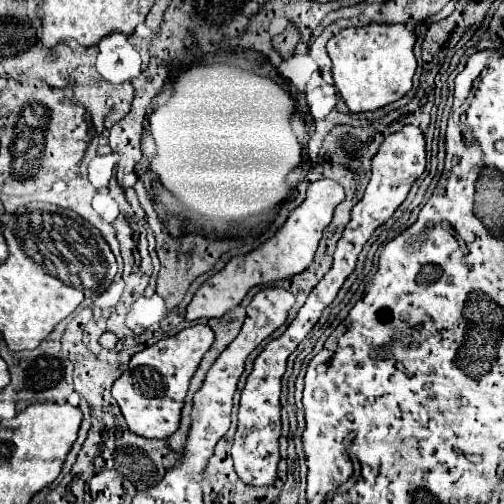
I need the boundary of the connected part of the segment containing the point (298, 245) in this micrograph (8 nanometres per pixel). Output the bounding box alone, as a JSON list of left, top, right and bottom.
[187,180,345,320]

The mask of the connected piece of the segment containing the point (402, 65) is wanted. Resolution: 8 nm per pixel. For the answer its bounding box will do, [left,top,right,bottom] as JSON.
[327,24,417,112]

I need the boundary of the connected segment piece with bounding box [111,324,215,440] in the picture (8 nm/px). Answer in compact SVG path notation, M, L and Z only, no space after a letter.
M195 324L171 338L147 346L145 350L137 352L131 358L129 370L125 370L123 376L115 380L111 390L131 432L151 440L153 438L165 440L167 436L177 432L181 424L181 408L185 404L189 382L203 354L211 348L213 342L215 342L213 330L205 324Z

